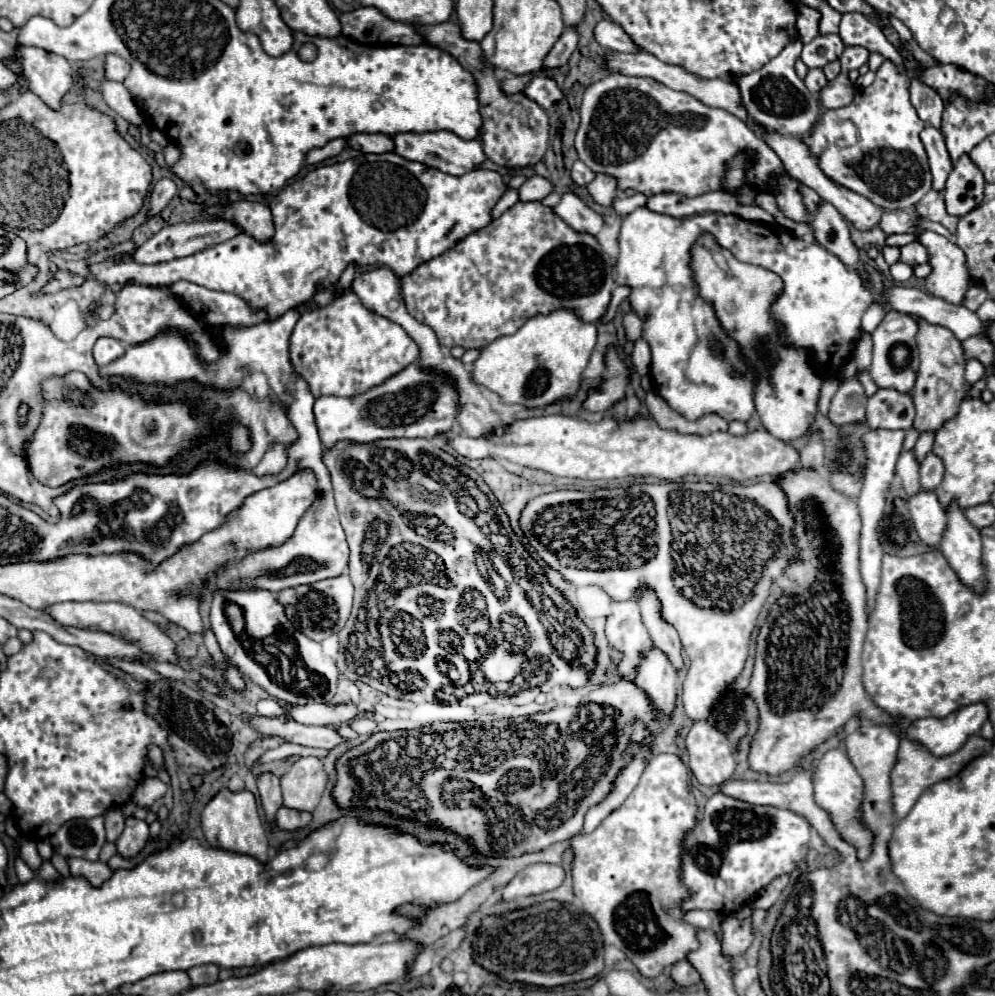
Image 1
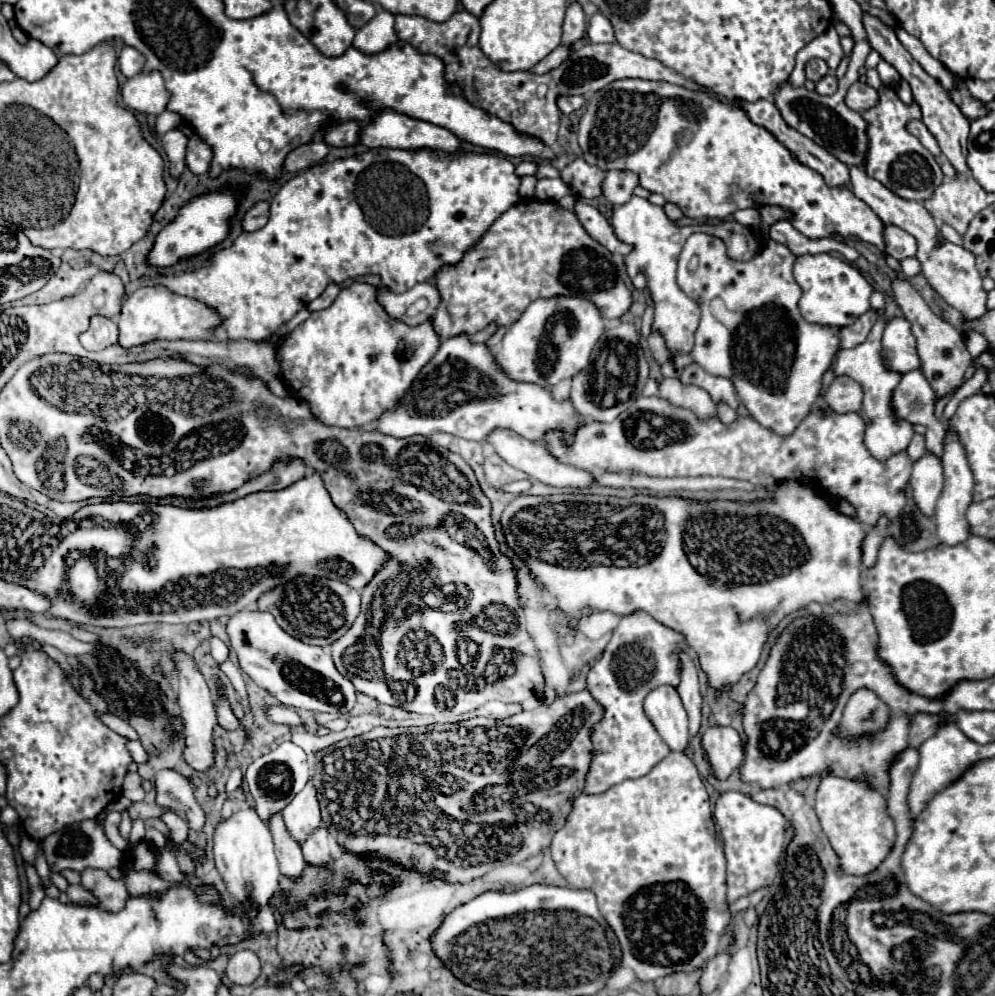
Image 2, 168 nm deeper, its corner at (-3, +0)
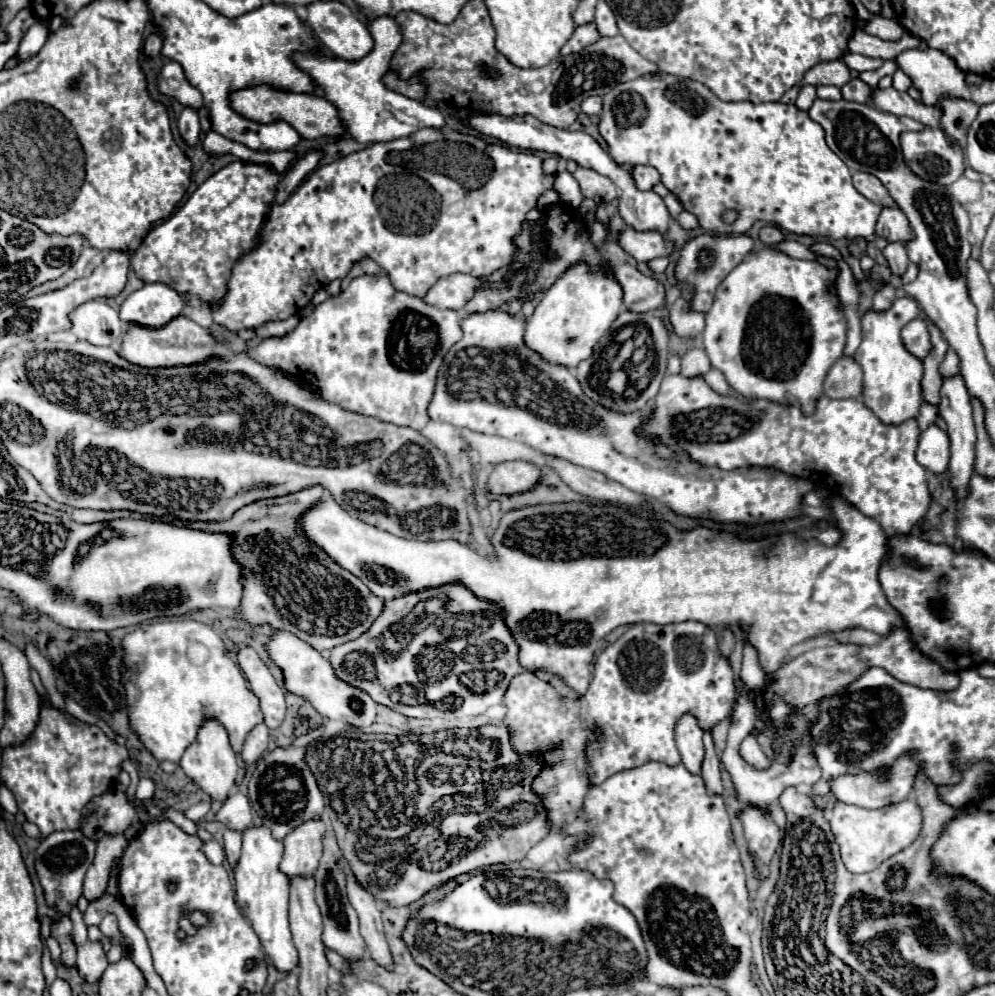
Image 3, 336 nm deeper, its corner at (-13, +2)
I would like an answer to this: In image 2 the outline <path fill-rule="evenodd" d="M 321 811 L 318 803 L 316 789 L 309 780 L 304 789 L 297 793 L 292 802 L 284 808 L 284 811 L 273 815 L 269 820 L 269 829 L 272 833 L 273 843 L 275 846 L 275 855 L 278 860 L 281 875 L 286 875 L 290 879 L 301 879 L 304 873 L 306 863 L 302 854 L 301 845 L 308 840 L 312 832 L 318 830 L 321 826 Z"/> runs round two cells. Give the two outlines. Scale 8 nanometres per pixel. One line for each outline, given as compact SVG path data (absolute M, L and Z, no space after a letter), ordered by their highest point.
M309 780L304 789L296 794L281 815L289 835L300 845L308 840L312 832L318 830L322 825L321 811L312 780Z
M277 813L270 817L269 829L272 833L281 875L286 875L293 880L301 879L307 864L302 854L301 845L289 835L281 814Z

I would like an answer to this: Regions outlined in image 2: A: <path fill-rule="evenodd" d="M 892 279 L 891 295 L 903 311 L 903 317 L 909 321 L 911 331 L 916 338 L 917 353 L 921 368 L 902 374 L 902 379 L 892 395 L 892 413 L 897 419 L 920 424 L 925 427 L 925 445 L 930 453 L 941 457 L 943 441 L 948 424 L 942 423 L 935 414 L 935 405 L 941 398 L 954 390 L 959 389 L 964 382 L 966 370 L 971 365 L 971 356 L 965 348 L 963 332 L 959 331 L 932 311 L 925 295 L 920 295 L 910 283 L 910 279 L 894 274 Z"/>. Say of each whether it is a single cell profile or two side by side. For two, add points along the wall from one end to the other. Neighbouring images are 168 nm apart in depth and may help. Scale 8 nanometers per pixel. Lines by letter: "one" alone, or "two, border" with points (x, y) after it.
A: two, border (921, 367), (923, 375), (937, 398)

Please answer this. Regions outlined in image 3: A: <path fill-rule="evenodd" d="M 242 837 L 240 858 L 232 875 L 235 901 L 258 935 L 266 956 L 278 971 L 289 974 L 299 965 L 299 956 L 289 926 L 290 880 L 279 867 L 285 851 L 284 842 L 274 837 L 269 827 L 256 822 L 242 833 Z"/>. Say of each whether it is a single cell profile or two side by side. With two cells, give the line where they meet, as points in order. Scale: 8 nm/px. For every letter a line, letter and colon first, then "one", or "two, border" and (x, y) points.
A: one

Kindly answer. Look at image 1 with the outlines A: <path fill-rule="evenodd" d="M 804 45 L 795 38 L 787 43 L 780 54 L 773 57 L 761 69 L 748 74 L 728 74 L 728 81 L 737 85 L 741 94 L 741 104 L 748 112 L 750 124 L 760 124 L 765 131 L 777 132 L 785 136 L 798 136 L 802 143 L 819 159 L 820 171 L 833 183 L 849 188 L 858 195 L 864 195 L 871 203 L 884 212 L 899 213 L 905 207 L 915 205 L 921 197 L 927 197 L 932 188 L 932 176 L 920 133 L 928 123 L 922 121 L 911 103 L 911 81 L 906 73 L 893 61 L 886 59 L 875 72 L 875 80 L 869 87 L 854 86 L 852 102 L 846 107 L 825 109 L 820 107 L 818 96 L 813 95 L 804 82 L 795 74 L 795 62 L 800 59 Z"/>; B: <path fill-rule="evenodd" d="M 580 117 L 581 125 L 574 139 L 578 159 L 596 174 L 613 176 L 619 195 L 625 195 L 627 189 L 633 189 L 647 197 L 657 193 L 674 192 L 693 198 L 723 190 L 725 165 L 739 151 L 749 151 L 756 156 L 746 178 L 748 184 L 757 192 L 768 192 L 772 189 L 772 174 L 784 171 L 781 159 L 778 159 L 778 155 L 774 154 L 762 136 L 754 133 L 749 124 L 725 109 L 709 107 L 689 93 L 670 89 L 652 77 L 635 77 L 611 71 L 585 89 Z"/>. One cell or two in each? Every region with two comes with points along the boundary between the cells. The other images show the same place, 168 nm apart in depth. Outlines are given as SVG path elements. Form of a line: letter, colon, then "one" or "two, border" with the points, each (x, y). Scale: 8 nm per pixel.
A: two, border (822, 110), (809, 130), (798, 136)
B: one

